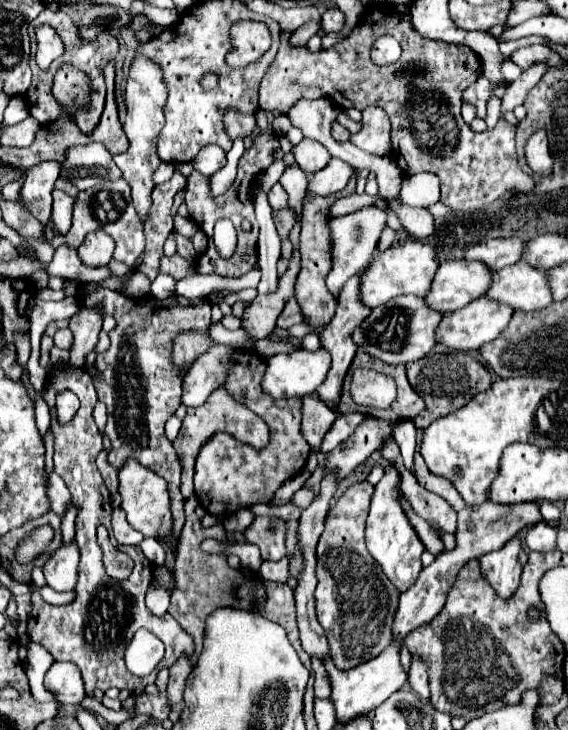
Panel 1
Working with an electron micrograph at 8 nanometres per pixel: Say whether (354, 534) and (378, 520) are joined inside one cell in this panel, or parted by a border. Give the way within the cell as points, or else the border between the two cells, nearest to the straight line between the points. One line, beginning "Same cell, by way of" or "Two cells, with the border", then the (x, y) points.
Two cells, with the border (374, 487), (370, 511), (366, 520), (366, 546), (373, 559), (381, 565), (384, 574), (390, 579), (390, 582), (401, 592)

